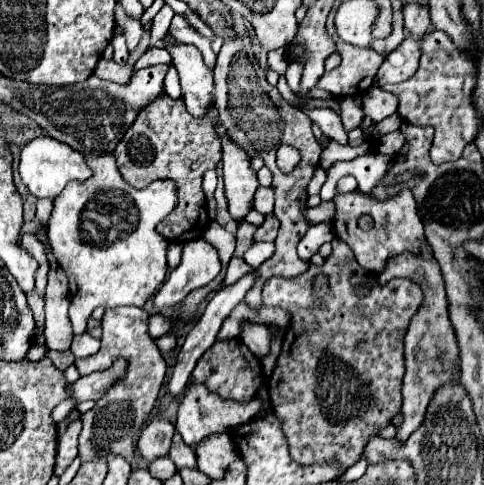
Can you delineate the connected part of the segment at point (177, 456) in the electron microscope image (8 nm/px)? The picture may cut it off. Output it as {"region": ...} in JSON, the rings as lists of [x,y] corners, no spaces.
{"region":[[[174,433],[174,439],[172,439],[172,447],[170,447],[170,455],[168,457],[174,461],[174,465],[178,469],[184,469],[184,467],[196,469],[196,455],[194,455],[192,447],[188,447],[178,433]]]}

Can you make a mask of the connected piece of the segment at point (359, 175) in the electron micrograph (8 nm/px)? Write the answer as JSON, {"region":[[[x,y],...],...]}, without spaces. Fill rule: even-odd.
{"region":[[[368,153],[362,157],[356,157],[352,161],[334,161],[328,167],[326,173],[326,183],[322,185],[320,197],[322,201],[330,201],[336,195],[336,183],[346,177],[346,175],[354,175],[358,181],[360,191],[368,193],[372,191],[390,171],[392,167],[392,157],[388,155],[380,155],[380,153]]]}

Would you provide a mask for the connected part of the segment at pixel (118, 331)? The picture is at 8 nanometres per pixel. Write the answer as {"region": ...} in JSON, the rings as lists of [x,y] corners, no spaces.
{"region":[[[118,307],[118,309],[106,309],[102,317],[102,347],[96,355],[90,355],[86,359],[76,359],[74,365],[78,365],[80,375],[90,375],[94,371],[106,371],[112,367],[112,363],[118,357],[126,359],[126,375],[124,379],[116,381],[106,395],[96,401],[96,407],[92,411],[84,413],[84,427],[80,433],[80,461],[88,463],[92,459],[108,459],[108,447],[110,453],[124,457],[128,463],[134,459],[134,437],[138,431],[146,425],[150,411],[154,407],[154,401],[158,397],[158,391],[164,383],[166,365],[164,359],[154,345],[154,341],[148,335],[148,311],[140,307]]]}

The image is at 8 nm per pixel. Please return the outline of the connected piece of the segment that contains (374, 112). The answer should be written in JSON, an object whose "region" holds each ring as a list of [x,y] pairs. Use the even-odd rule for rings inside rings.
{"region":[[[370,87],[370,93],[364,95],[364,103],[362,103],[364,115],[370,117],[374,123],[396,113],[396,107],[398,107],[398,99],[380,87]]]}

